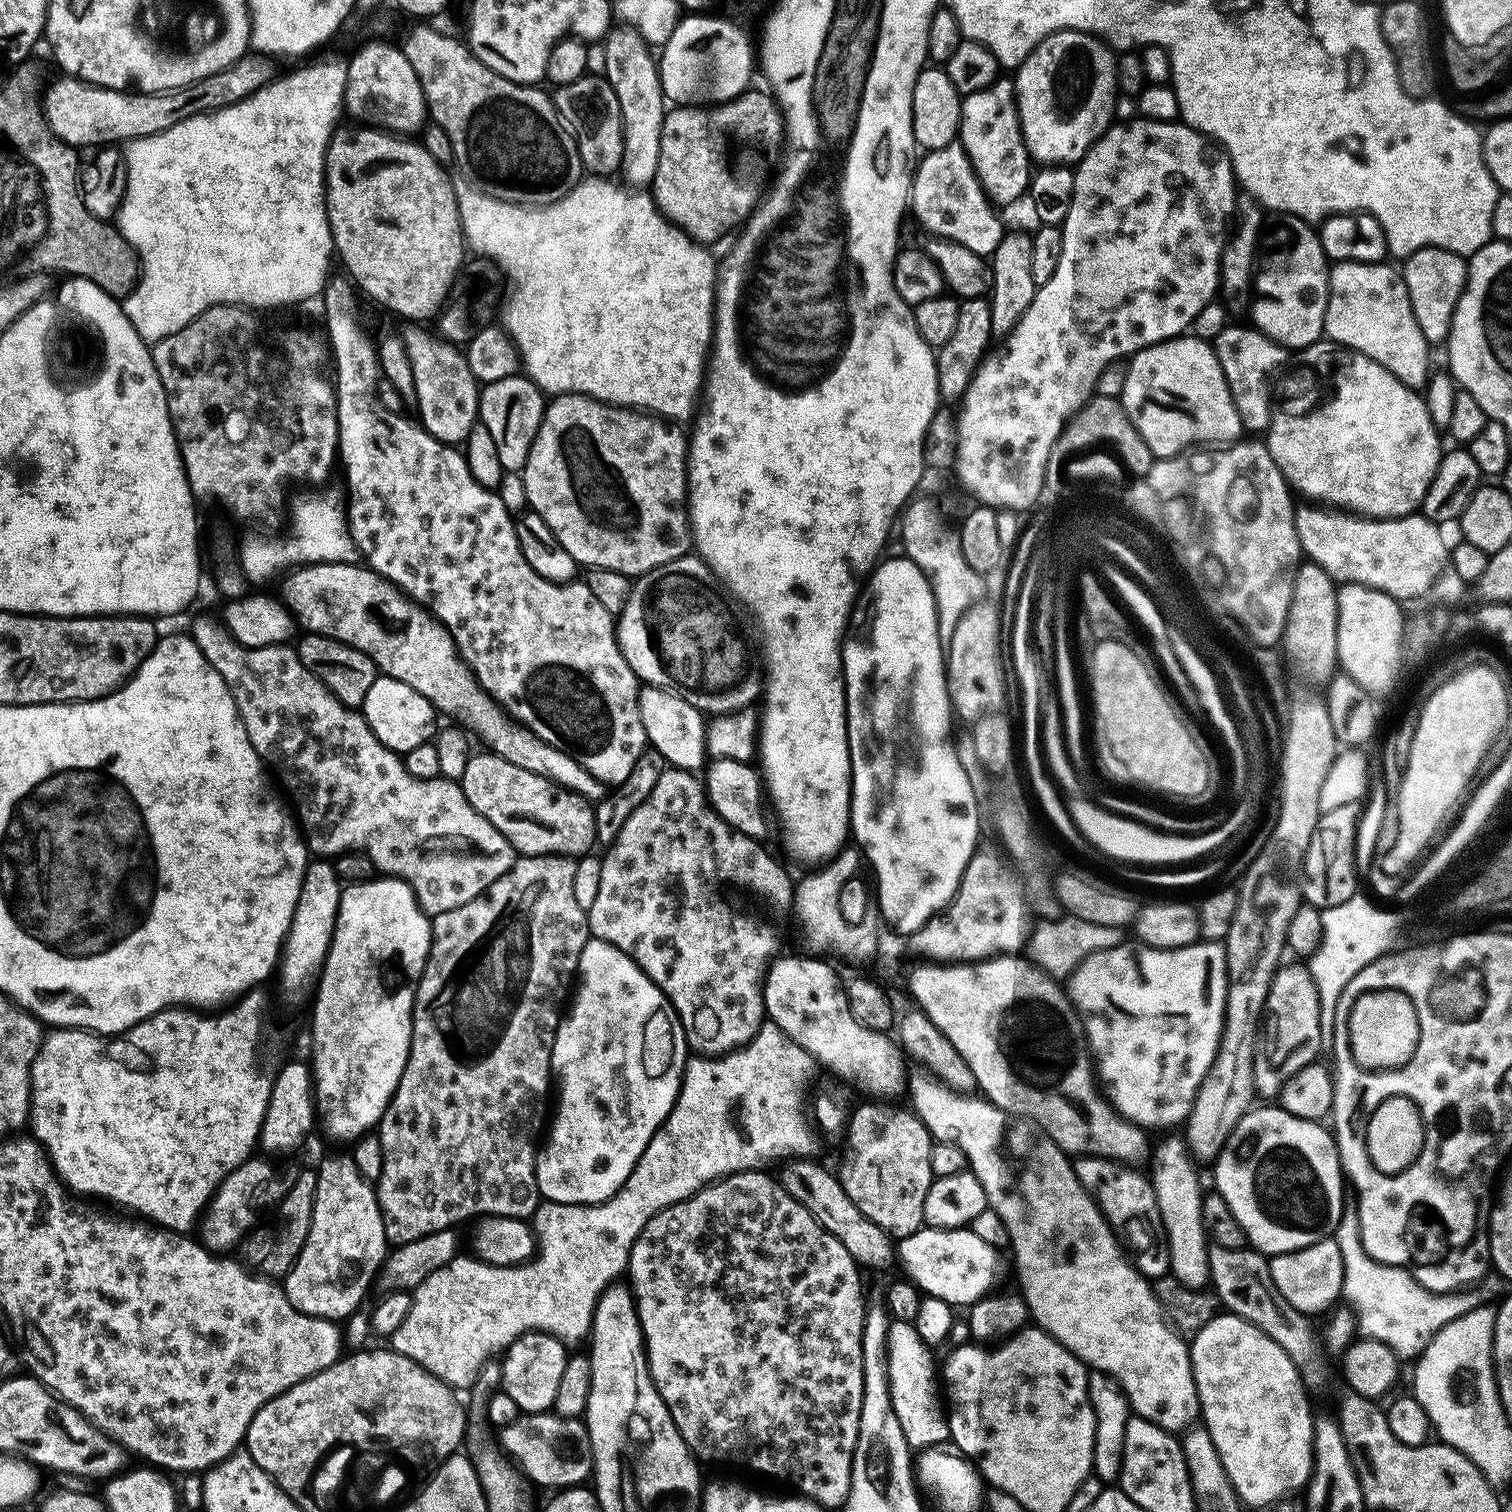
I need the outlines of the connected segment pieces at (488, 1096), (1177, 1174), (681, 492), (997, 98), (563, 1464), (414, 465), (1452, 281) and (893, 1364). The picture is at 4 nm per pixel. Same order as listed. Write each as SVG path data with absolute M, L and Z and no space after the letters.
M524 856L523 858L517 859L510 871L499 876L499 878L489 886L487 892L474 897L470 902L466 902L454 910L446 910L442 914L431 917L432 945L428 951L428 957L424 963L420 981L416 984L416 1000L412 1003L412 1045L408 1051L408 1061L402 1070L402 1078L394 1090L392 1100L388 1104L388 1109L384 1111L384 1116L381 1118L378 1125L378 1135L382 1142L382 1162L384 1165L382 1166L382 1174L380 1175L378 1183L375 1185L375 1189L376 1198L380 1202L380 1213L384 1215L384 1233L386 1234L389 1245L395 1246L397 1244L405 1244L406 1242L414 1242L418 1238L426 1238L426 1234L434 1234L438 1230L446 1230L447 1228L456 1228L460 1226L463 1220L468 1220L471 1216L476 1216L475 1218L483 1218L486 1216L514 1216L517 1218L535 1217L536 1210L542 1203L542 1197L538 1190L538 1182L536 1181L536 1157L538 1155L538 1140L536 1144L536 1135L539 1134L540 1123L544 1120L543 1100L544 1095L548 1092L548 1079L553 1079L554 1076L552 1071L552 1047L554 1046L556 1031L560 1029L562 1009L565 1007L566 997L570 992L570 985L573 983L580 966L580 955L590 939L588 913L585 908L578 906L578 901L574 899L575 873L576 860L567 856Z
M1179 1135L1176 1136L1162 1141L1157 1148L1155 1145L1154 1155L1150 1160L1150 1179L1152 1189L1156 1191L1160 1217L1168 1235L1170 1274L1178 1282L1182 1282L1182 1286L1204 1290L1209 1287L1212 1275L1208 1257L1210 1240L1206 1235L1202 1211L1202 1191L1200 1192L1200 1180L1192 1169L1194 1164L1189 1158L1185 1141Z
M566 392L556 394L547 401L544 417L540 423L538 434L532 443L528 461L523 470L528 495L528 508L544 519L546 526L562 542L566 554L570 554L577 565L589 568L605 568L621 572L624 576L635 578L643 576L645 572L654 570L666 562L678 559L679 556L689 555L690 525L688 523L688 446L686 432L675 423L653 414L647 410L637 410L627 406L613 406L602 400L595 400L592 396L585 396L582 392Z
M997 79L989 88L967 93L960 105L958 143L968 155L984 193L993 205L1012 204L1030 188L1030 157L1020 132L1020 115L1016 112L1016 93L1011 79Z
M524 1414L509 1428L503 1429L502 1446L532 1481L533 1485L551 1490L563 1490L569 1486L580 1486L590 1476L590 1460L587 1455L576 1452L572 1460L560 1453L560 1443L568 1436L567 1419L555 1414Z
M352 420L352 428L348 428L348 432L344 432L344 441L338 444L338 460L339 463L344 463L348 467L348 484L352 487L352 506L347 507L346 515L348 518L348 527L351 531L353 538L356 540L357 549L362 553L366 559L367 567L371 568L373 572L379 576L385 576L387 580L391 580L405 596L416 601L417 604L428 609L441 624L447 628L448 633L452 635L452 640L456 644L456 651L459 655L464 657L468 663L469 668L476 675L476 681L480 687L484 689L500 706L513 716L514 719L525 724L529 730L534 734L538 734L538 738L545 740L550 746L554 746L558 750L562 750L566 754L570 754L577 762L588 771L594 778L598 778L601 784L605 786L619 786L624 784L628 777L630 777L631 770L634 769L635 763L638 762L639 756L645 752L646 745L648 744L648 735L642 726L642 718L638 710L638 698L640 693L638 691L638 677L632 672L631 666L626 662L626 658L620 652L620 642L616 638L616 625L614 623L613 613L606 610L606 606L602 606L602 602L598 602L598 598L594 598L594 594L590 594L587 583L573 582L570 584L555 584L546 578L542 578L542 574L538 574L530 566L530 562L526 562L526 558L522 554L522 550L518 546L518 538L516 537L516 526L514 523L513 513L506 510L506 506L502 502L502 498L491 488L483 488L477 480L472 477L468 469L468 462L464 458L463 451L457 450L455 447L446 445L440 440L436 440L430 433L425 432L422 428L419 432L388 432L388 428L384 428L384 424L372 424L372 428L368 428L368 432L356 432L356 424L360 424L360 420Z
M1429 246L1411 252L1403 264L1402 275L1410 294L1414 318L1418 318L1418 326L1429 345L1443 345L1452 329L1452 315L1458 306L1458 298L1464 293L1464 284L1468 280L1468 260L1445 248Z
M892 1320L888 1328L888 1389L898 1414L898 1422L904 1437L913 1449L940 1446L949 1439L948 1418L945 1409L936 1401L936 1380L938 1384L938 1364L932 1361L929 1345L922 1342L915 1324Z

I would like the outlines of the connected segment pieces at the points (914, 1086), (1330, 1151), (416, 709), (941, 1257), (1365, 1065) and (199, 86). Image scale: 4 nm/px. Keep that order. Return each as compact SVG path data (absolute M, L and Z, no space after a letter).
M927 1075L924 1076L916 1076L913 1080L911 1077L910 1096L912 1092L913 1104L911 1107L914 1109L915 1115L919 1116L920 1121L927 1126L933 1141L950 1142L954 1146L958 1146L958 1150L962 1150L966 1154L968 1168L978 1178L978 1182L982 1184L982 1190L986 1190L989 1208L993 1208L998 1214L998 1218L1002 1218L1002 1222L1008 1227L1010 1252L1016 1255L1016 1276L1020 1279L1021 1288L1019 1291L1022 1293L1024 1303L1028 1305L1035 1327L1044 1329L1063 1348L1075 1354L1089 1369L1104 1372L1106 1375L1116 1379L1116 1383L1120 1385L1120 1389L1124 1392L1124 1397L1128 1399L1129 1409L1135 1415L1146 1418L1150 1422L1157 1424L1159 1428L1164 1428L1167 1432L1173 1434L1180 1434L1185 1430L1191 1429L1197 1423L1201 1410L1200 1399L1196 1393L1194 1374L1192 1373L1192 1358L1189 1345L1170 1327L1164 1313L1160 1310L1160 1303L1157 1302L1156 1295L1152 1292L1151 1283L1140 1275L1136 1265L1126 1255L1125 1249L1122 1247L1116 1233L1108 1225L1108 1221L1104 1219L1104 1214L1097 1207L1089 1189L1080 1185L1080 1180L1076 1177L1073 1161L1053 1140L1048 1139L1043 1132L1024 1122L1012 1124L1013 1117L1000 1108L995 1108L993 1104L989 1104L987 1099L970 1100L972 1098L969 1095L954 1093L950 1088L937 1082L935 1079L929 1078Z
M1256 1106L1238 1122L1214 1161L1215 1191L1226 1198L1234 1218L1248 1235L1248 1244L1265 1257L1302 1250L1320 1240L1329 1239L1344 1217L1346 1177L1340 1166L1340 1154L1336 1150L1333 1133L1324 1126L1315 1120L1298 1118L1279 1106Z
M383 674L377 675L374 686L370 686L370 694L366 694L362 713L370 730L377 736L378 742L382 742L391 752L397 754L414 750L414 746L429 743L437 727L436 709L426 698L422 698L422 694L418 694L418 690L406 686L406 682L398 682L398 678L390 678Z
M923 1227L899 1241L898 1260L904 1263L907 1277L921 1293L937 1296L947 1304L971 1306L993 1291L1000 1276L1000 1256L997 1249L986 1246L978 1234L968 1228Z
M1404 994L1400 996L1367 996L1360 998L1360 1016L1364 1016L1364 1024L1356 1024L1356 1028L1364 1028L1364 1032L1352 1032L1348 1035L1351 1040L1351 1061L1359 1068L1368 1071L1388 1071L1400 1068L1417 1049L1418 1024L1412 1024L1408 1032L1404 1032L1404 1008L1396 1004L1396 1000L1404 1000L1408 1004L1408 1016L1418 1020L1414 1006Z
M246 54L235 60L230 66L226 66L226 70L218 70L218 74L210 74L198 82L175 88L169 92L98 88L85 84L83 80L63 78L64 80L54 81L48 94L45 97L43 95L42 107L52 131L68 144L73 146L81 146L80 144L116 146L121 142L146 138L150 134L162 134L162 130L170 130L170 126L178 126L178 122L182 122L186 118L197 116L203 112L216 112L220 108L234 106L238 102L242 102L250 94L262 90L277 79L278 71L276 72L272 63L274 63L273 57L268 54Z

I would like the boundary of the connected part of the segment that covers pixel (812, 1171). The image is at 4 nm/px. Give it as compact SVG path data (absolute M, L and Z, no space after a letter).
M808 1158L789 1161L789 1165L780 1173L784 1188L814 1214L816 1221L827 1232L834 1234L846 1246L847 1252L855 1258L857 1265L865 1269L890 1267L892 1260L894 1264L894 1244L888 1233L883 1232L874 1222L870 1222L870 1218L866 1218L866 1214L862 1214L862 1210L854 1206L849 1195L842 1190L839 1177L835 1173L830 1174L816 1162Z

